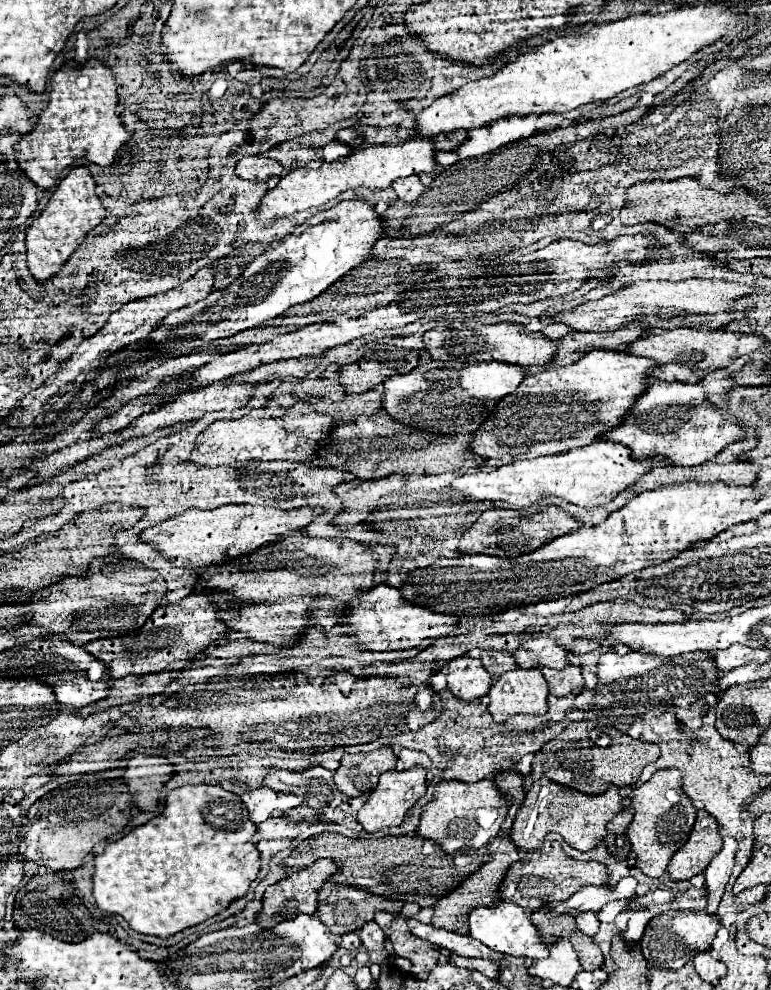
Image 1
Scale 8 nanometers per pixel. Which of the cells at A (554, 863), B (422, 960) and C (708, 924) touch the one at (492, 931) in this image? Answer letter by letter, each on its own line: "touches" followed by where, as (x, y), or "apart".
A: touches (513, 902)
B: apart
C: apart

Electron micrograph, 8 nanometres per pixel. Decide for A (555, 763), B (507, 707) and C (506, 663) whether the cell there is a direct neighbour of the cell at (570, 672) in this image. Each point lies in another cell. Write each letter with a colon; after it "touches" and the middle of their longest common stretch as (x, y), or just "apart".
A: apart
B: touches (545, 680)
C: apart

